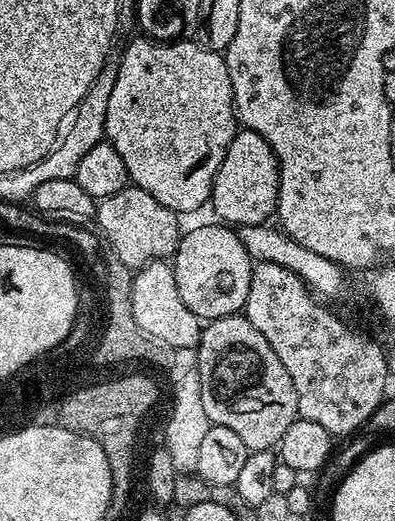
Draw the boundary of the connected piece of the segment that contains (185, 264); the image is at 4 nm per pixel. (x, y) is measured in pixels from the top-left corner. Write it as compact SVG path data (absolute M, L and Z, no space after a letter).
M225 223L202 225L191 233L183 232L178 242L178 250L174 252L172 264L176 275L176 287L180 291L180 299L203 322L209 323L221 317L230 317L234 313L242 313L246 308L248 287L252 283L252 271L255 262L251 260L244 243L239 239L237 232Z

